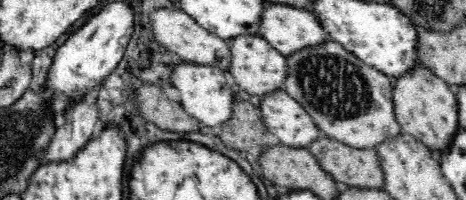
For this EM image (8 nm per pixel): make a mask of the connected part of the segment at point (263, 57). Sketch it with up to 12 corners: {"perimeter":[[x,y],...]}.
{"perimeter":[[258,34],[228,38],[230,72],[252,95],[282,87],[284,55]]}

